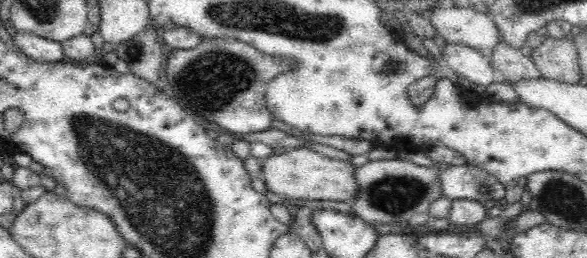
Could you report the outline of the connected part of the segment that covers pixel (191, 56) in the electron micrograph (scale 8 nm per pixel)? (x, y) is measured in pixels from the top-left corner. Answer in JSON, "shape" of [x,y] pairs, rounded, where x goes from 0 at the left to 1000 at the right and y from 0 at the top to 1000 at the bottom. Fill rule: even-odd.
{"shape":[[[344,147],[330,190],[295,190],[284,233],[281,279],[286,291],[286,329],[296,345],[296,384],[310,419],[320,415],[324,430],[344,446],[368,492],[385,500],[390,516],[450,512],[463,496],[468,453],[451,395],[451,353],[457,322],[467,295],[484,279],[489,256],[497,260],[503,236],[484,240],[470,221],[453,217],[438,198],[429,174],[416,171],[400,147]]]}

